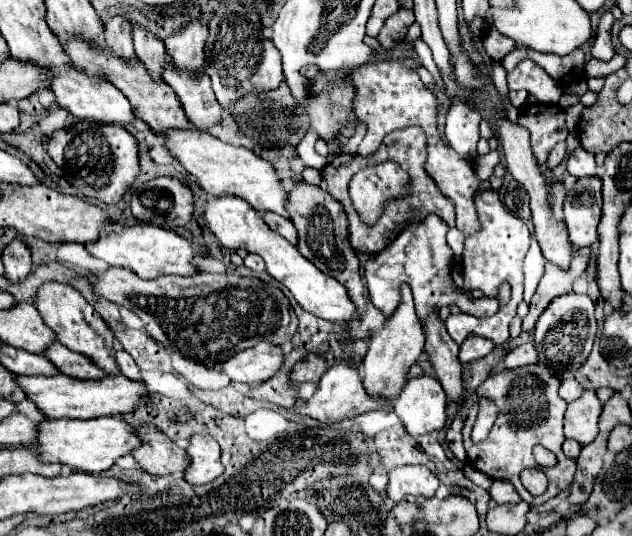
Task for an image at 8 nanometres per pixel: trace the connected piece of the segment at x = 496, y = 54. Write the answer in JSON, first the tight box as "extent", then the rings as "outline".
{"extent":[481,28,515,60],"outline":[[[487,28],[481,36],[481,44],[483,44],[483,50],[485,54],[491,58],[491,60],[501,60],[503,56],[507,56],[513,48],[515,48],[515,42],[511,38],[503,38],[503,34],[495,32],[495,28]]]}

